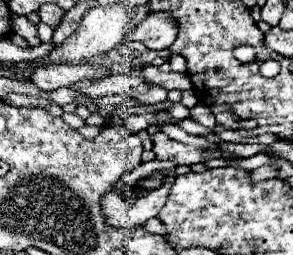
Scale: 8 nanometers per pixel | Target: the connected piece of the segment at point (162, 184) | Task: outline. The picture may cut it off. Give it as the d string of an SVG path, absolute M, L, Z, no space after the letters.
M152 159L152 161L140 163L136 169L124 173L122 179L116 183L116 187L108 195L102 197L106 223L112 227L134 229L134 227L146 223L148 219L156 217L166 203L166 197L168 197L168 191L172 189L174 179L176 179L176 163L170 159L166 159L166 161Z

